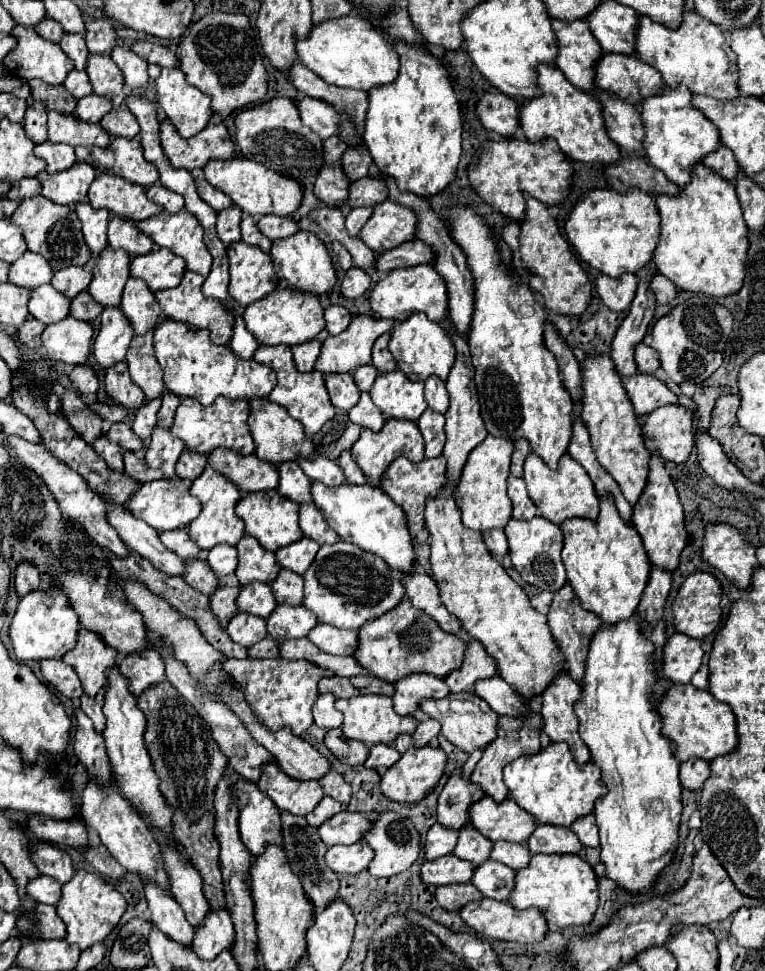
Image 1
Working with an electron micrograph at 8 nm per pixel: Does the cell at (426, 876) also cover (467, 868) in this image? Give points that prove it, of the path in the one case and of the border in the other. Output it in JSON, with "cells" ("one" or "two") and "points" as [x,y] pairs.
{"cells":"one","points":[[467,872]]}

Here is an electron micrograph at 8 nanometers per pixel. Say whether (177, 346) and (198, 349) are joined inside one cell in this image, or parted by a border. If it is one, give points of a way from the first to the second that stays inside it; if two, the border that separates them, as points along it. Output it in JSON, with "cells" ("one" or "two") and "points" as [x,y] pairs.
{"cells":"one","points":[[187,347]]}

